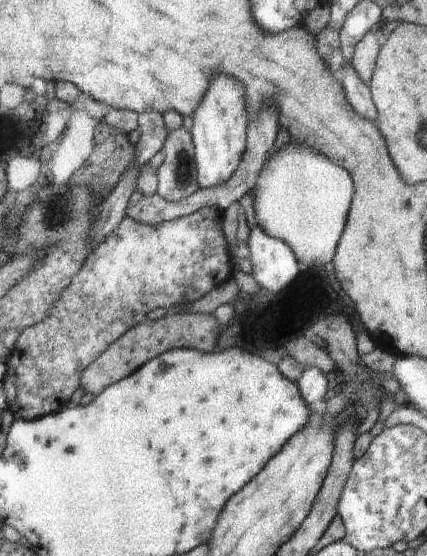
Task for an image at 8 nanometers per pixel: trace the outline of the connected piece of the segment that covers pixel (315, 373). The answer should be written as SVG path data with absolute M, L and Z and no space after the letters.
M304 368L301 377L296 381L301 395L310 409L311 414L323 414L325 395L327 395L326 375L317 368Z

